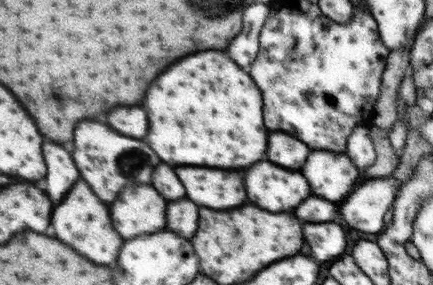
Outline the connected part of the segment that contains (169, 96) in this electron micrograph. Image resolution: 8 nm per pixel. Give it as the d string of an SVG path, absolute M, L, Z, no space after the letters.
M205 50L173 64L155 82L145 106L147 114L151 114L151 138L147 142L159 150L165 164L235 170L267 160L261 90L225 52Z

